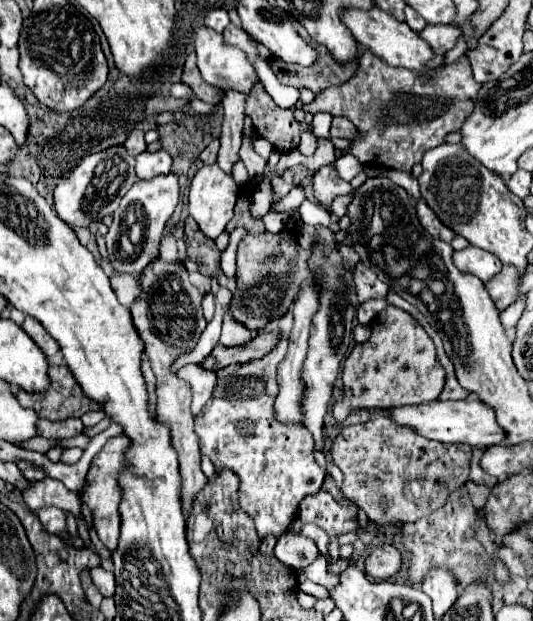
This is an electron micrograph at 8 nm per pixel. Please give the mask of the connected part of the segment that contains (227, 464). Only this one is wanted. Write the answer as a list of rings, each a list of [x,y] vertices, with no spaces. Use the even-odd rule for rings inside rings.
[[[291,311],[276,321],[283,332],[282,341],[267,356],[219,370],[221,390],[213,392],[213,398],[205,404],[201,416],[195,418],[201,454],[209,456],[215,468],[231,468],[239,476],[239,506],[253,518],[259,538],[287,532],[297,516],[299,502],[305,496],[319,492],[325,480],[325,470],[313,460],[315,444],[309,430],[301,424],[281,424],[273,416],[273,404],[279,392],[275,372],[288,350],[293,322]]]

